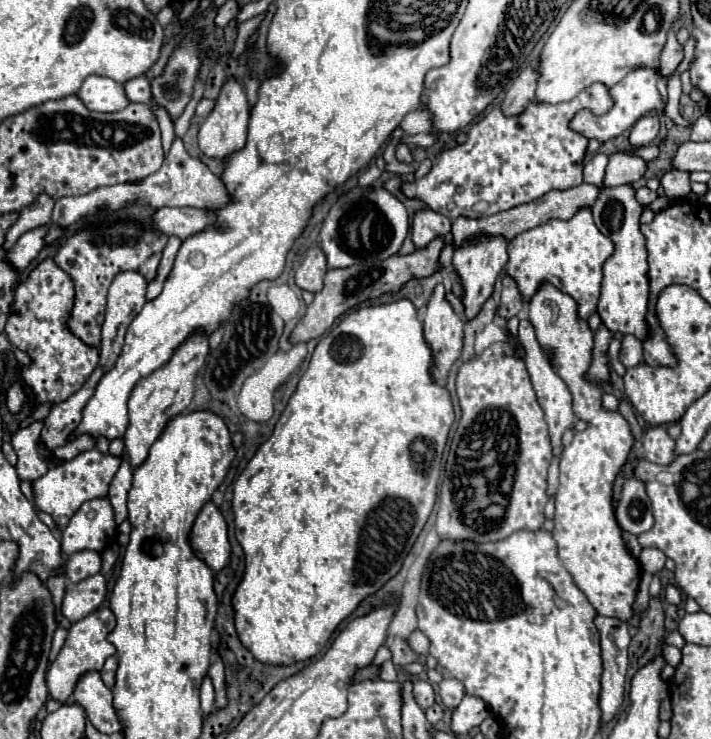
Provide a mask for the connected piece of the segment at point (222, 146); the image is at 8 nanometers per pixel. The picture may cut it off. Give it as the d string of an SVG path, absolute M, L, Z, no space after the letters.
M234 79L226 81L226 85L222 87L222 91L220 91L220 95L216 99L216 107L206 117L206 121L200 125L200 131L198 131L200 151L206 157L224 161L232 153L244 149L246 137L248 137L248 119L250 119L250 107L248 107L248 101L246 101L242 85L238 81L234 81Z

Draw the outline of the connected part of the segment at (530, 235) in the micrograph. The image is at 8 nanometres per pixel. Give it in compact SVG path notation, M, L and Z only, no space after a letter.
M590 207L578 209L578 213L568 219L550 219L534 229L528 229L508 243L508 265L506 275L510 275L524 301L528 303L534 293L544 285L552 283L562 293L570 295L578 303L578 317L588 319L598 305L600 285L602 285L602 263L612 255L614 243L604 237L592 221Z

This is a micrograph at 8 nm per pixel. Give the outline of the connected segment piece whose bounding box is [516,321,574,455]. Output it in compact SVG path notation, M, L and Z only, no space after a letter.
M520 321L516 341L518 341L518 345L520 345L522 351L524 351L524 363L526 363L526 369L528 369L528 373L530 373L530 381L532 381L532 385L534 385L538 403L540 403L540 407L544 409L546 423L548 423L550 437L552 437L554 455L560 455L560 453L562 453L560 437L562 437L562 433L566 431L566 427L570 427L570 425L574 423L574 413L572 413L572 393L570 393L570 389L566 387L566 383L556 375L556 371L552 369L550 361L548 361L546 355L542 353L540 343L538 343L536 333L534 333L534 327L532 327L530 321Z

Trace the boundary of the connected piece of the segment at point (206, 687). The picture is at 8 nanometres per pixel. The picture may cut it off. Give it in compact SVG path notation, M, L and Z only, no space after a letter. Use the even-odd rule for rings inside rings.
M206 675L202 685L200 685L200 701L202 701L202 711L204 715L208 715L214 709L214 687L212 687L212 679Z

